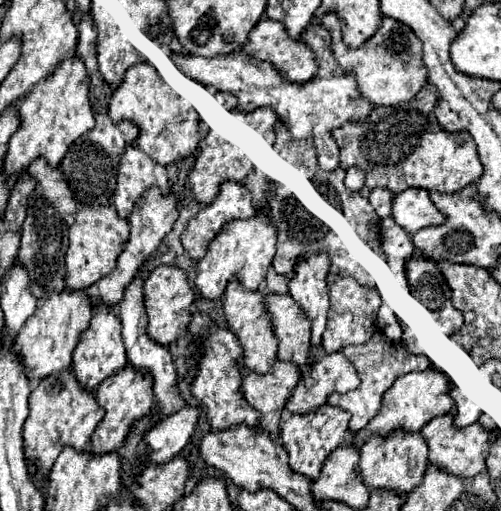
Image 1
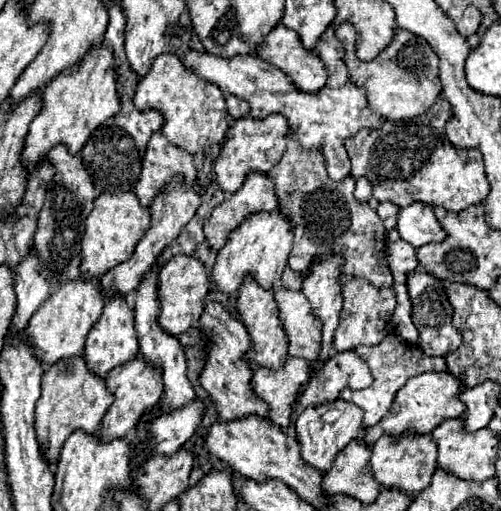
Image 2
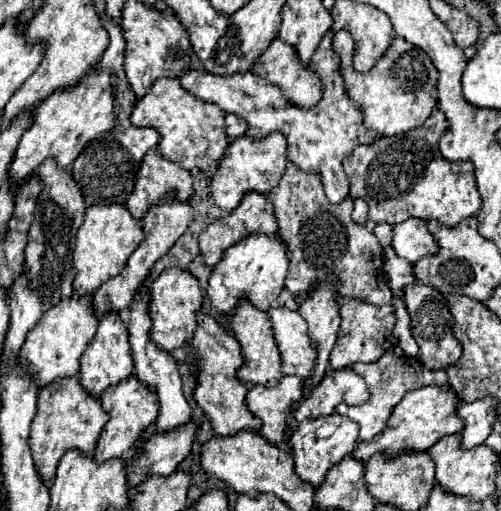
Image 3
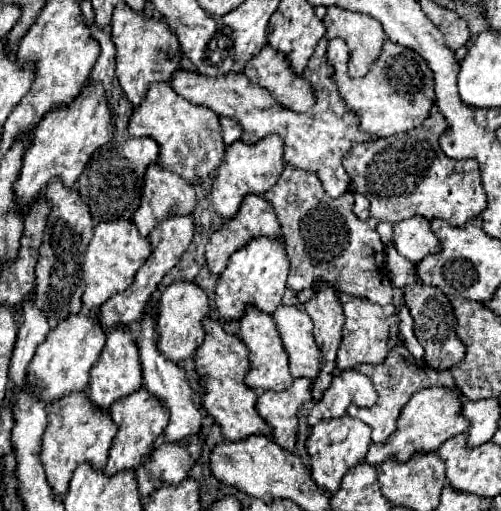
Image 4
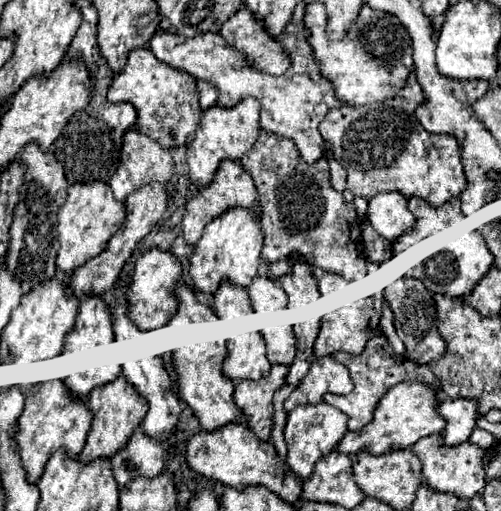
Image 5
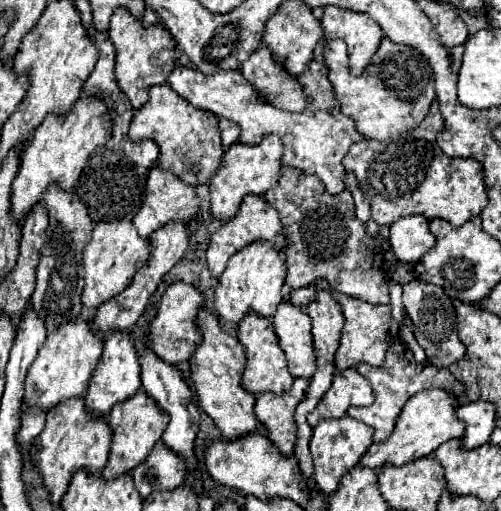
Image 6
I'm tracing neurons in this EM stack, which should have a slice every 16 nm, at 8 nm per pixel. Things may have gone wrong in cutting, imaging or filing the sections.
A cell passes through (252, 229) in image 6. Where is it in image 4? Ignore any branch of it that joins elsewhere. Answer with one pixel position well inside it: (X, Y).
(255, 218)

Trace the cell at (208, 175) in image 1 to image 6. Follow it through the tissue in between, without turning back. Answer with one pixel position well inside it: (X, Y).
(246, 170)

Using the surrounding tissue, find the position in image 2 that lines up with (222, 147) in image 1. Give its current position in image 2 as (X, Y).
(249, 137)

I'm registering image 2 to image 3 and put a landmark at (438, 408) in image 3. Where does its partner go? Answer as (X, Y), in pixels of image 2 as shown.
(438, 393)

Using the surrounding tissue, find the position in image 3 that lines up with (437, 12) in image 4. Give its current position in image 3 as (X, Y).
(446, 10)

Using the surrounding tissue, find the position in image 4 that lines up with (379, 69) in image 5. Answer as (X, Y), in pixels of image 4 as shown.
(401, 102)

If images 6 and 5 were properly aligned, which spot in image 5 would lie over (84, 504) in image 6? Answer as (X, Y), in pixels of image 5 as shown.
(59, 488)

